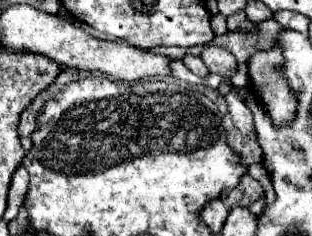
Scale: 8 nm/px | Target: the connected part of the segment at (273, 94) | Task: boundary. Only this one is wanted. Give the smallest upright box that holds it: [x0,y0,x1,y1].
[248,44,296,128]

